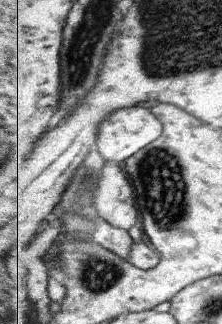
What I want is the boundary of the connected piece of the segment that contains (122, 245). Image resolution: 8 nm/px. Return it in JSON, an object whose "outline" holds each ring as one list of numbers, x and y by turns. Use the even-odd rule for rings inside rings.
{"outline":[[100,216,96,217,95,232,93,232,91,239,102,247,117,253,120,257,126,259,126,261,128,261,128,256,134,243,127,229,114,227]]}

